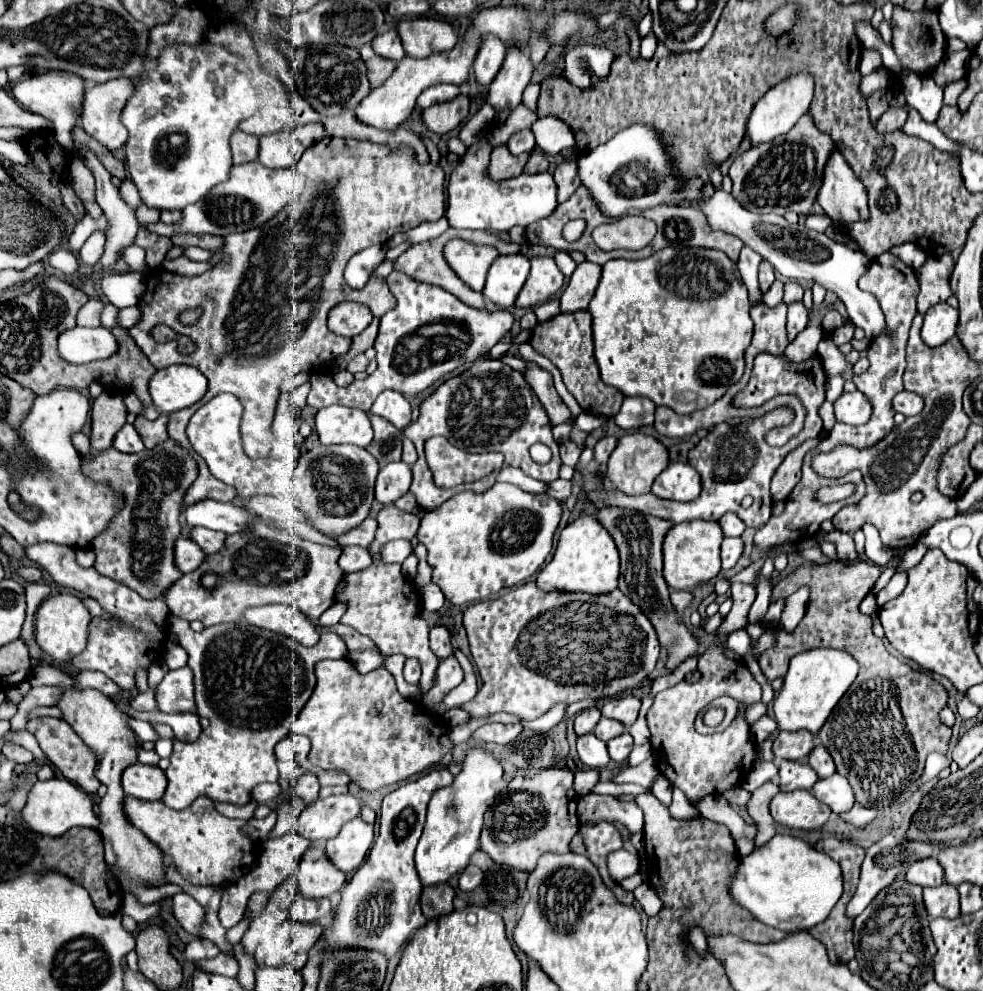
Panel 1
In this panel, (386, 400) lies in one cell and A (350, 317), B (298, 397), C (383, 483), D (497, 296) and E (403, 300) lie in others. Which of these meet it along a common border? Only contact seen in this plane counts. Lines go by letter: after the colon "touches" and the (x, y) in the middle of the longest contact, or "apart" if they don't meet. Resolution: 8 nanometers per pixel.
A: apart
B: apart
C: apart
D: apart
E: touches (388, 389)

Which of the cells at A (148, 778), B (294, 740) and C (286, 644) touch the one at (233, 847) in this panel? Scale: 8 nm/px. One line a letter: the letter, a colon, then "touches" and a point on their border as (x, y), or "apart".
A: touches (142, 799)
B: apart
C: touches (187, 805)

